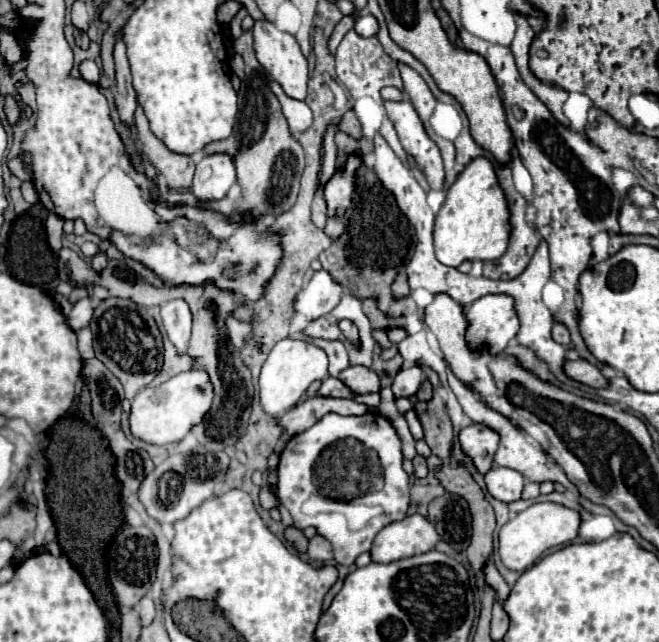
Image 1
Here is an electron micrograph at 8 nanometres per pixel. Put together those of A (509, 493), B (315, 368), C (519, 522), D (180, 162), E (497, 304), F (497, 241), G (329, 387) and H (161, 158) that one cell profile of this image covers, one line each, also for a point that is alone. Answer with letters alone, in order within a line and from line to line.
A
B
C
D H
E
F
G

